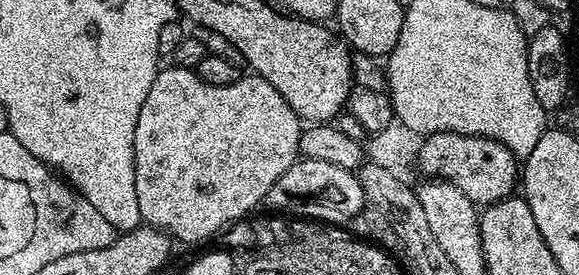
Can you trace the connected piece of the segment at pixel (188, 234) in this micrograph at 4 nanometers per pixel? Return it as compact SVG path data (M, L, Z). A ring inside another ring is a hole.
M164 67L159 70L150 87L150 95L146 95L146 103L142 103L142 111L138 111L138 127L134 127L134 191L138 191L138 211L141 222L153 229L161 229L177 242L185 241L192 245L195 241L204 241L216 232L227 230L233 223L247 218L248 213L264 196L271 194L271 187L283 175L291 164L300 157L300 134L302 118L266 83L266 79L255 75L241 75L229 86L211 86L197 76L193 70L179 67Z

